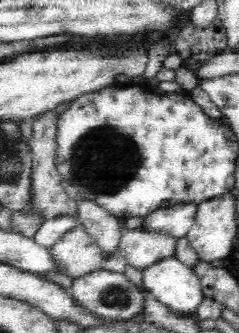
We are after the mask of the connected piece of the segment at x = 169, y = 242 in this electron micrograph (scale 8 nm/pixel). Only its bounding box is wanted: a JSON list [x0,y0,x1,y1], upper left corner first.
[119,230,176,272]

